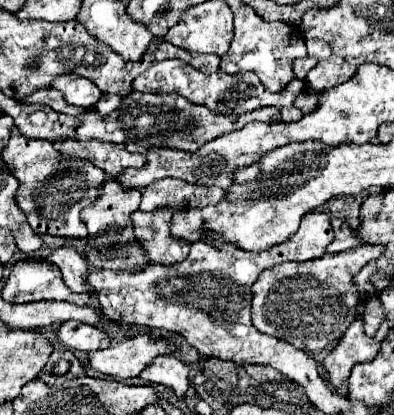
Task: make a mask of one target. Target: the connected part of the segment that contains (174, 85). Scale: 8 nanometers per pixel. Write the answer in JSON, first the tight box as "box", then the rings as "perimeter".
{"box":[133,60,305,114],"perimeter":[[[163,60],[153,64],[147,72],[139,74],[133,80],[133,90],[137,92],[163,92],[163,94],[181,94],[183,98],[189,98],[189,102],[193,104],[201,104],[207,106],[211,112],[219,112],[219,114],[245,114],[245,112],[253,112],[261,106],[293,106],[293,98],[305,90],[305,80],[293,80],[289,82],[289,86],[285,86],[281,92],[269,92],[259,78],[253,72],[245,72],[245,74],[225,74],[223,70],[217,70],[213,74],[203,74],[199,70],[195,70],[193,66],[185,64],[183,60]]]}

